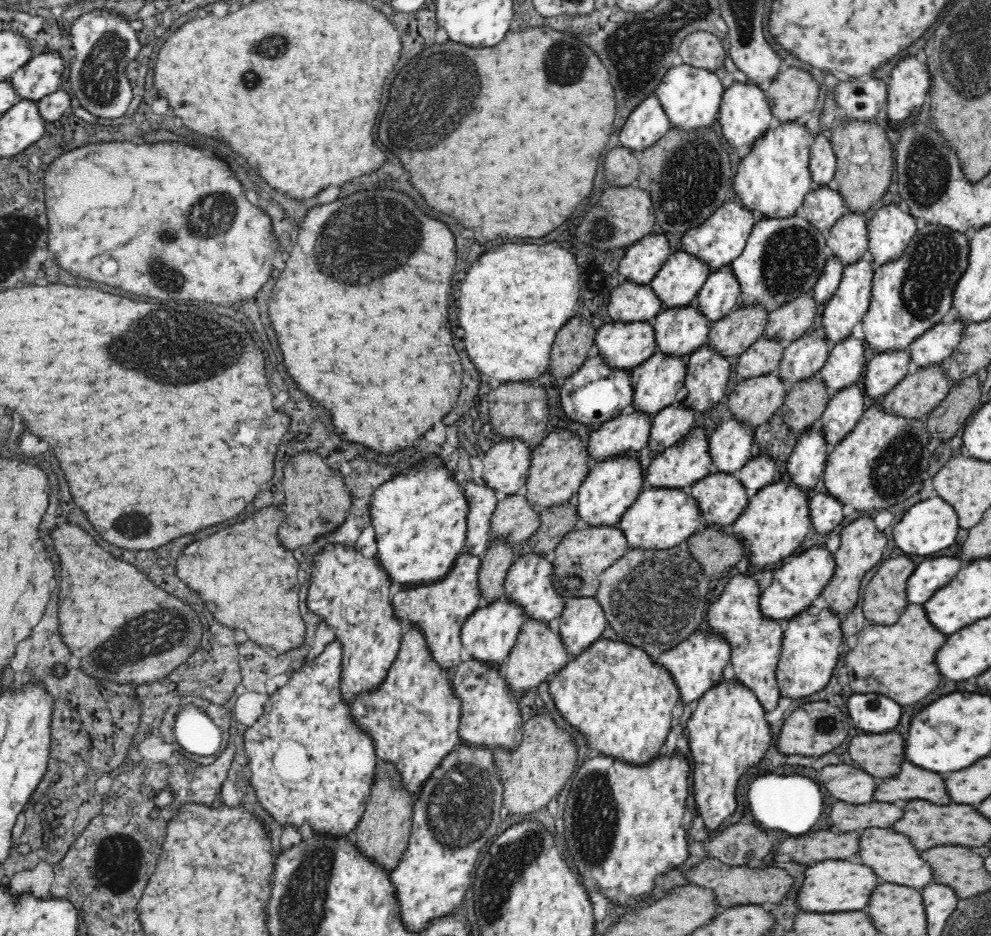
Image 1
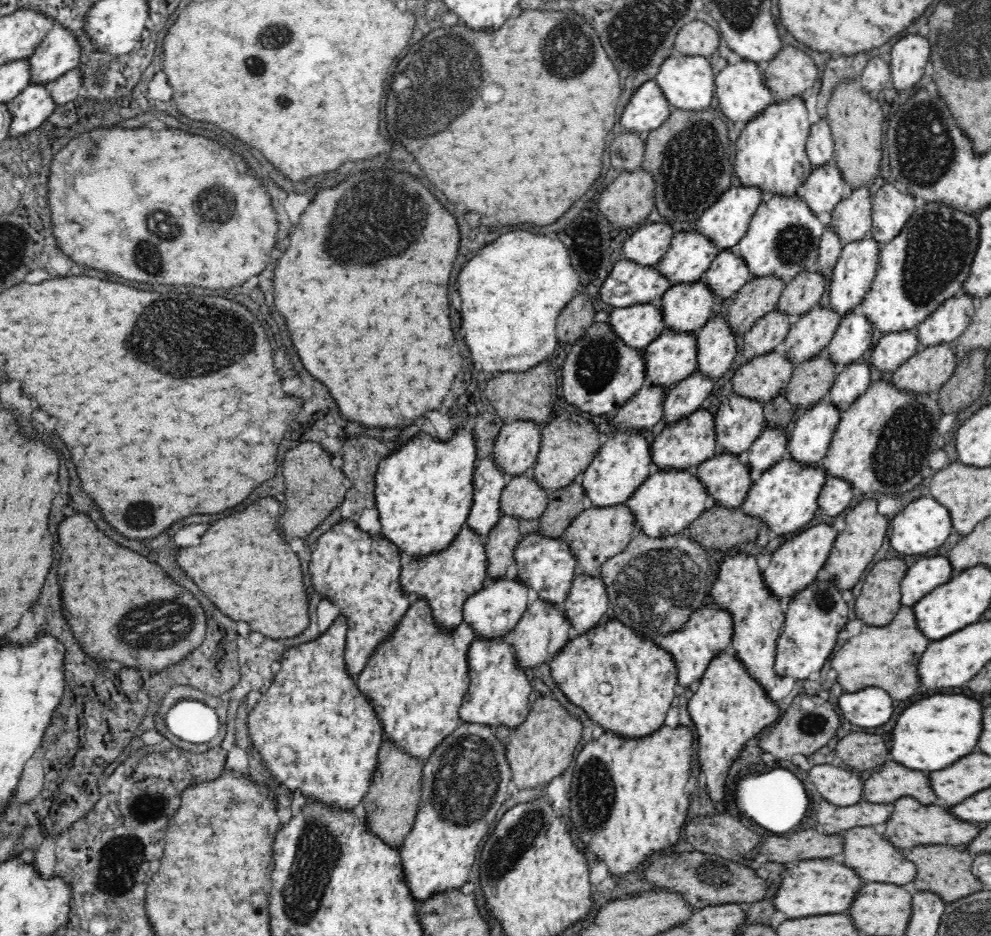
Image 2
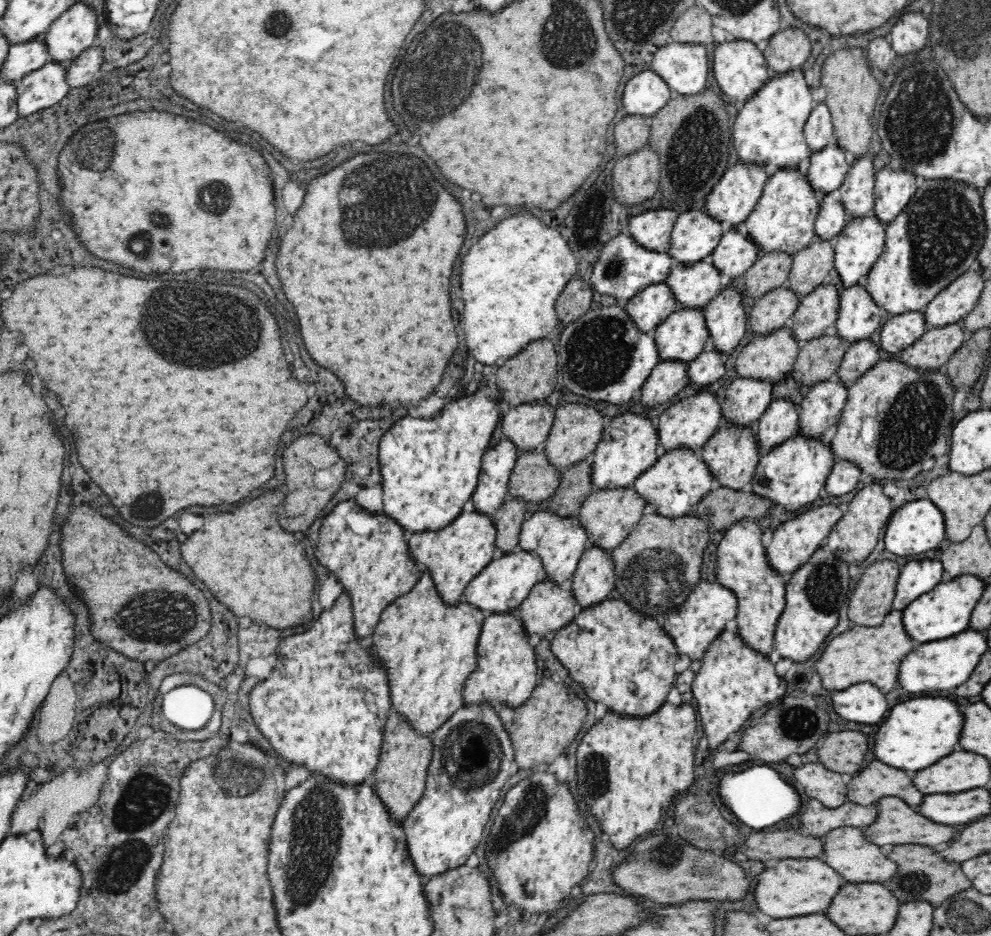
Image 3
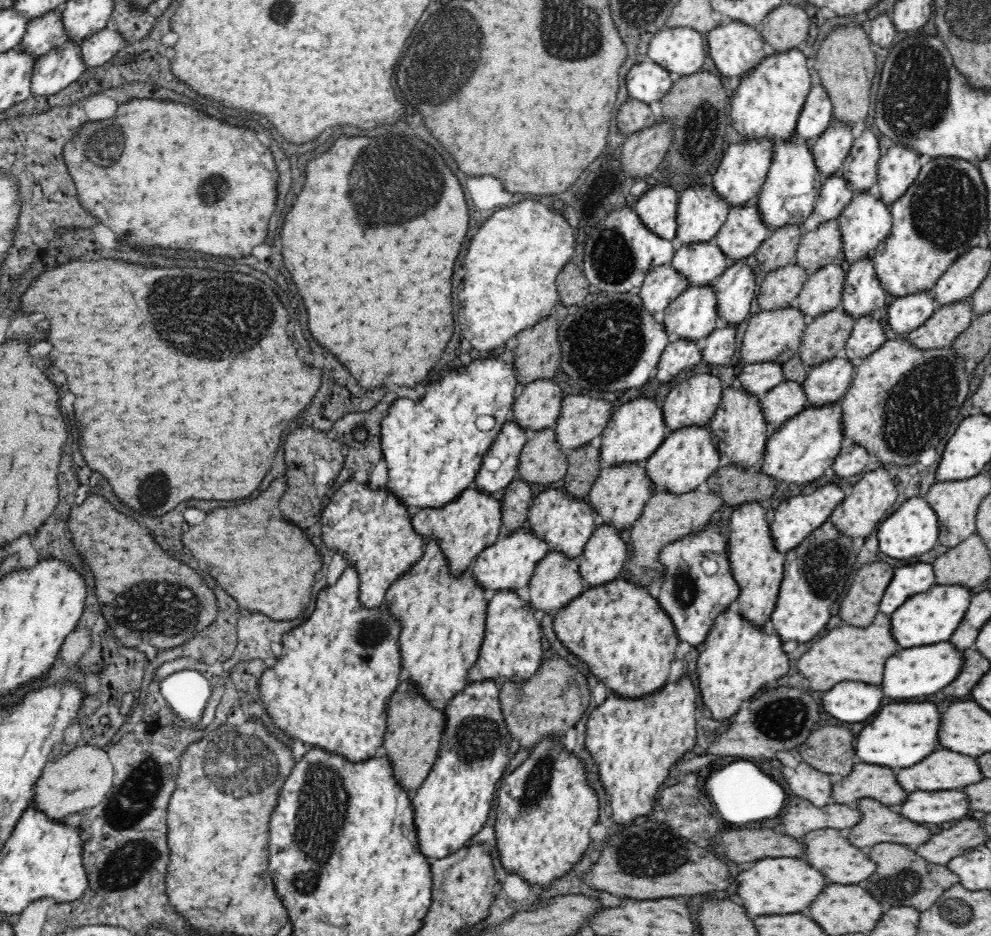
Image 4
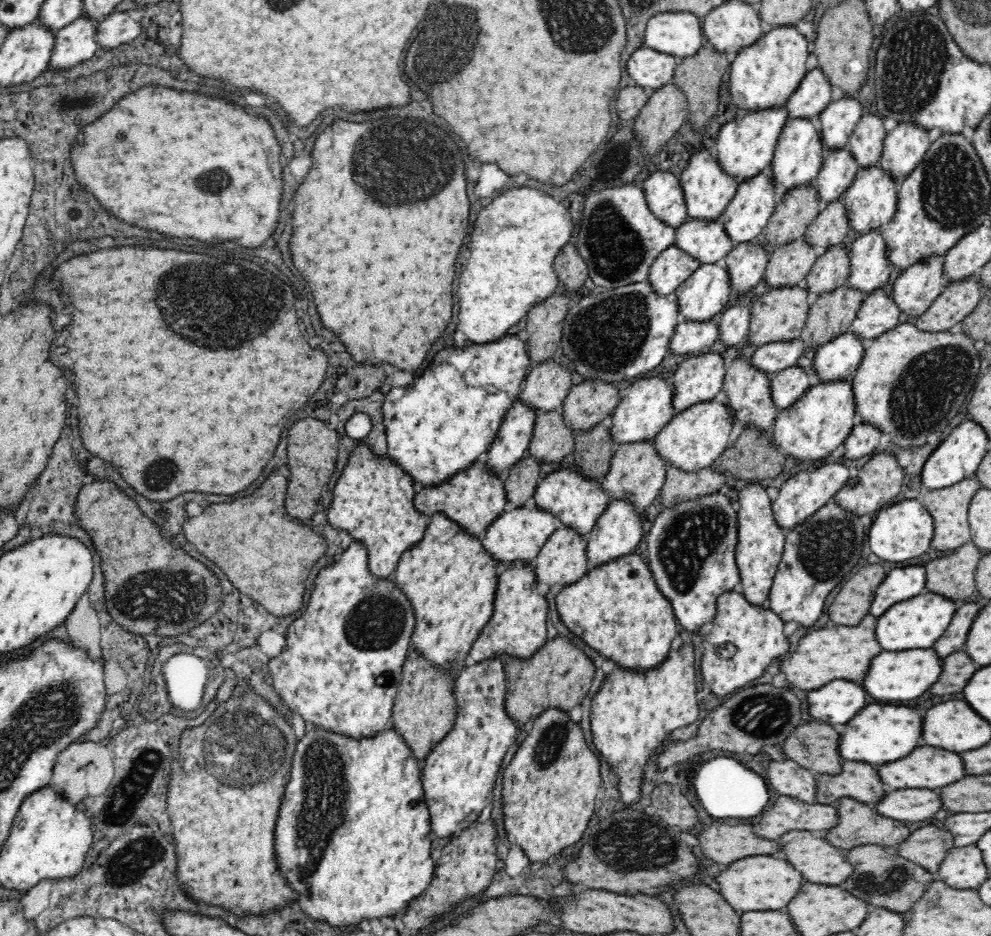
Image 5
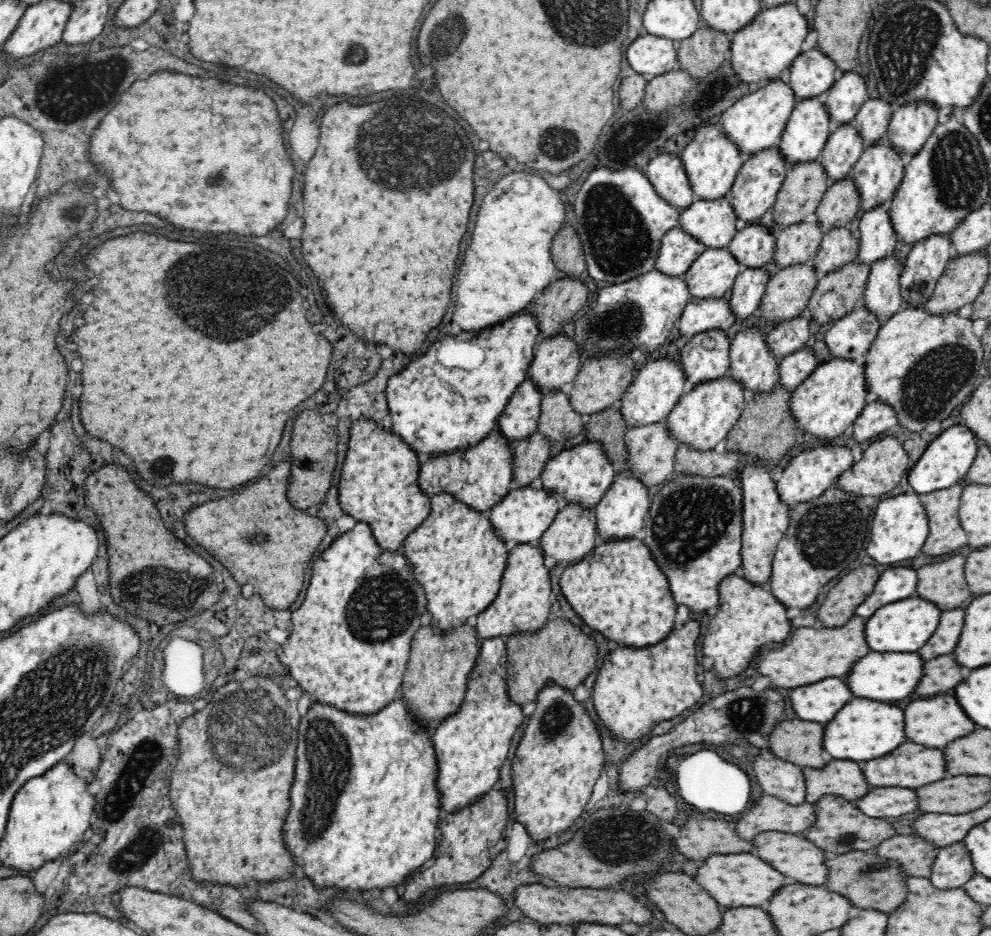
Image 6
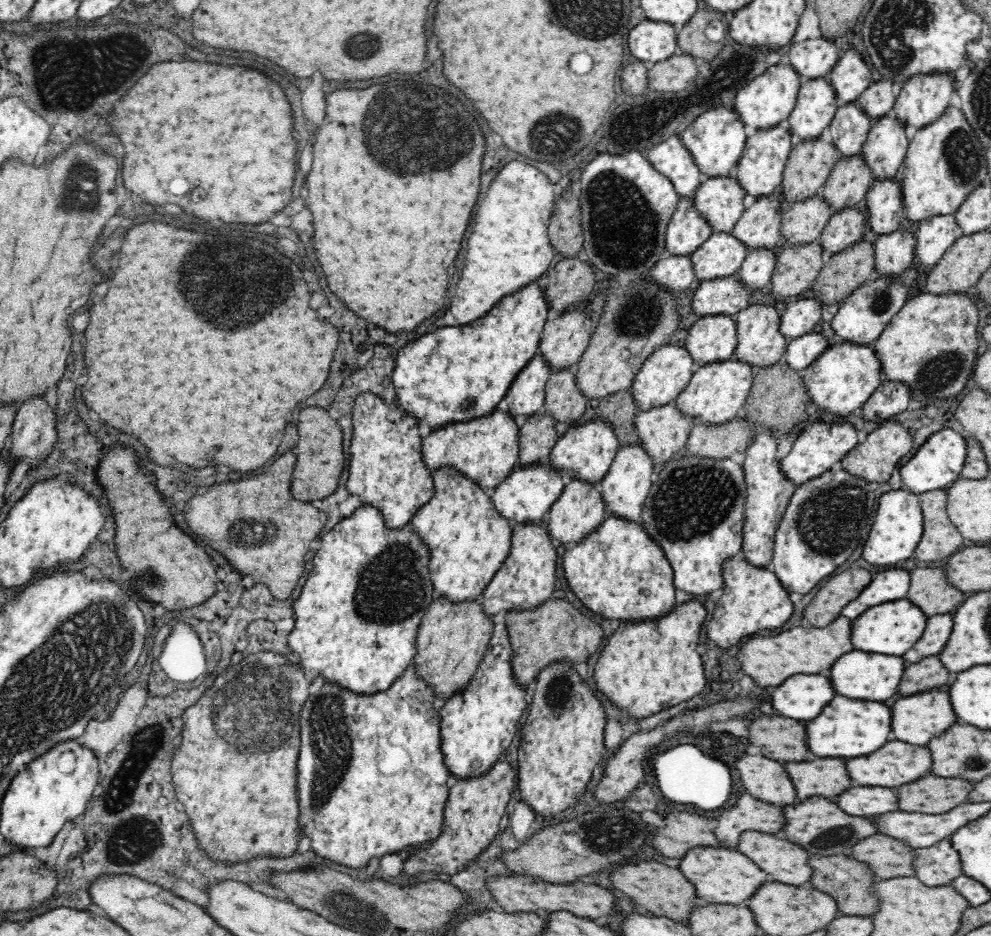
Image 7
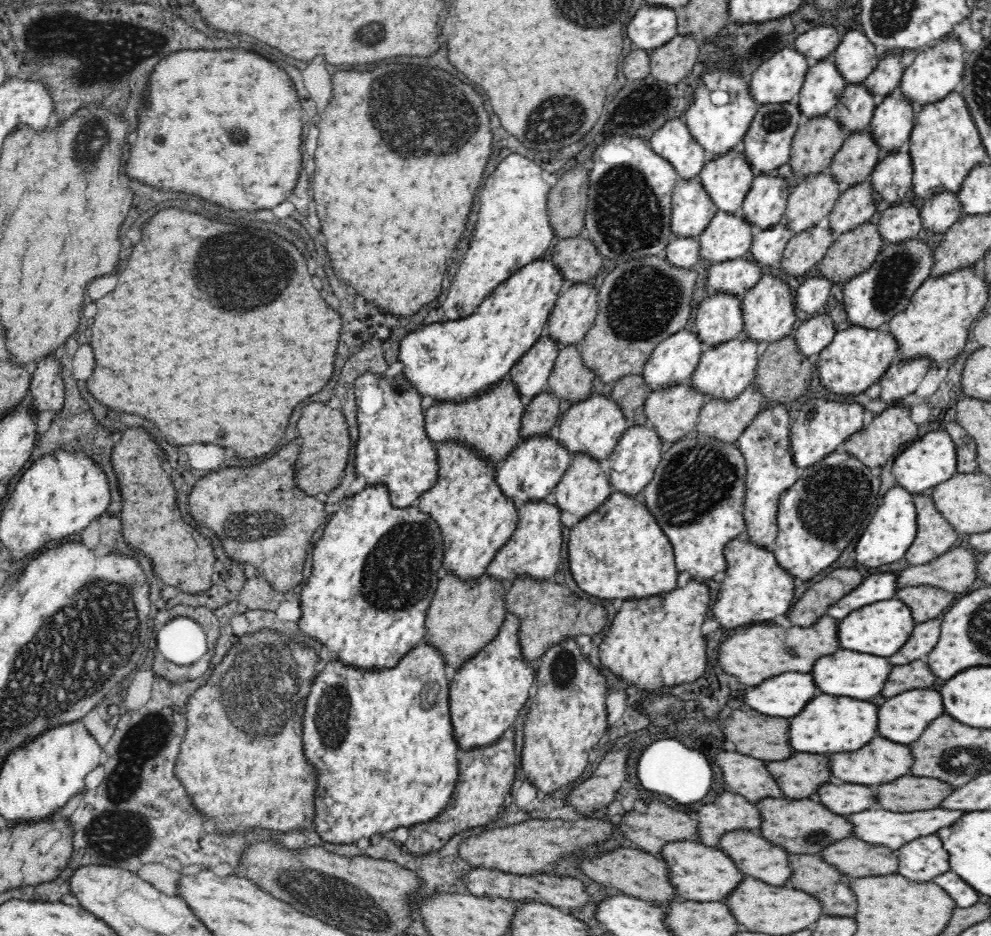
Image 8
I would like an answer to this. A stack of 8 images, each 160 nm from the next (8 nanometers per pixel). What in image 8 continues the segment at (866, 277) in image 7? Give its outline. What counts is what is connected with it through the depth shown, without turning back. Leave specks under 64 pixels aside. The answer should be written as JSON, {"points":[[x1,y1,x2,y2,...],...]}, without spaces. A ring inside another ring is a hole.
{"points":[[868,222,835,237,816,274,843,288,852,277,868,272,886,245,878,227]]}

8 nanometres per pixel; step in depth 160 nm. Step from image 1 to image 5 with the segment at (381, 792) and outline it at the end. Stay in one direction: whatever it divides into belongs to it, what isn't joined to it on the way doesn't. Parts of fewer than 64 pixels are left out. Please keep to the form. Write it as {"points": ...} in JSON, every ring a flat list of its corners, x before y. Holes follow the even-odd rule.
{"points":[[410,651,403,664,403,678,393,704,390,727,404,739,416,760,425,760,450,732,456,718,454,683,456,678,447,678,418,651]]}

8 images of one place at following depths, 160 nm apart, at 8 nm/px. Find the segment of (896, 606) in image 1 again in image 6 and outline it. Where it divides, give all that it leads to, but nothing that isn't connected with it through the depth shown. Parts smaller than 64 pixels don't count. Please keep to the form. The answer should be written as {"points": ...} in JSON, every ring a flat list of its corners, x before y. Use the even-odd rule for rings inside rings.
{"points":[[862,566,845,574,822,602,818,620,828,628,846,624,854,616,856,608,872,594,878,576,880,574,874,566]]}

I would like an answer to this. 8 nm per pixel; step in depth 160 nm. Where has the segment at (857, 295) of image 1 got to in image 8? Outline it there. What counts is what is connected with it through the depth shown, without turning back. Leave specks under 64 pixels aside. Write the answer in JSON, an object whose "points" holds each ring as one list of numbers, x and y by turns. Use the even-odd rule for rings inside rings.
{"points":[[887,96,877,107,870,121,868,132,881,150,882,157,898,154,908,145,914,118,910,101]]}

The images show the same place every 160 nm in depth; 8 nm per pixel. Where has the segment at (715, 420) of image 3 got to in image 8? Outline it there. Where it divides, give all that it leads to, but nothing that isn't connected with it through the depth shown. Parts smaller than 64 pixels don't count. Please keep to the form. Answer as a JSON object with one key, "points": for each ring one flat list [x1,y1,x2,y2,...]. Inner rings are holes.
{"points":[[712,293,699,304,694,323,704,349,739,338,744,328,741,301,728,293]]}

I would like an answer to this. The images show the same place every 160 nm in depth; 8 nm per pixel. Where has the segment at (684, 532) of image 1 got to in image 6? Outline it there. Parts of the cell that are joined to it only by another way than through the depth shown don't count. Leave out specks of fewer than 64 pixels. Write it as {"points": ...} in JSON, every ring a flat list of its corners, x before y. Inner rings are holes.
{"points":[[727,375,696,385,690,392,683,394,672,412,668,413,664,425,678,446,686,445,692,451,702,452,719,449,739,421,746,402,747,395,742,383]]}

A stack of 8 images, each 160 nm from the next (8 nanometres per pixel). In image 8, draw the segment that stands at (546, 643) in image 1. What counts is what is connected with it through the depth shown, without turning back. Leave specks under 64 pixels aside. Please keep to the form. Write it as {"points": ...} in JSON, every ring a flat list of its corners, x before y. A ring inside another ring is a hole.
{"points":[[590,455,572,456,571,465,566,469,564,476,556,485,554,496,556,496,556,507,560,509,560,514,574,514,576,523,578,518,587,517,592,514,610,495,610,481,608,474,600,467,600,461,590,457]]}

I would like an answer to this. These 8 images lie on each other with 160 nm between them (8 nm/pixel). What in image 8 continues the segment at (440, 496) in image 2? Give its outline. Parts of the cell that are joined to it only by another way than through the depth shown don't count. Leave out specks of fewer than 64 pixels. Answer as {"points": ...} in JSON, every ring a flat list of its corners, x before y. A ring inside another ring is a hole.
{"points":[[538,260,523,266,518,272,500,283,477,308,475,313,463,319,432,323,422,330,416,330,402,338,397,360,402,363,402,375,420,393,420,398,428,396,434,404,464,404,468,400,478,400,494,385,508,377,512,367,528,352,529,348,545,333,548,318,565,288,560,271,548,260]]}

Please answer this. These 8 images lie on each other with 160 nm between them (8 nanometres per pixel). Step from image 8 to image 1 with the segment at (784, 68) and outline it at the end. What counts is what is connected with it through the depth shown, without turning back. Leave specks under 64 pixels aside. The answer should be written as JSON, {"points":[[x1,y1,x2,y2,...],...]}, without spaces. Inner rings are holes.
{"points":[[726,202,698,228,691,228,683,234,680,242,682,251,692,253,708,264,711,273,720,272,722,268,729,268,736,261,737,256,742,254,756,221,755,216,748,209,744,209,742,204]]}

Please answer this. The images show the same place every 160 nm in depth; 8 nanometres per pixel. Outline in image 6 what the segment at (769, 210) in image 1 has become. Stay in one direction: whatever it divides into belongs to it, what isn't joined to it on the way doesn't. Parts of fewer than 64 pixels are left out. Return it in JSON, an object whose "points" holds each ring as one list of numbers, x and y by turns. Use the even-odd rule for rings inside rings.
{"points":[[796,3,765,8,743,29,735,32,731,41,731,63,736,76,748,85,770,84,781,80,784,70,791,68,802,52,802,43,808,34,808,22,802,16]]}

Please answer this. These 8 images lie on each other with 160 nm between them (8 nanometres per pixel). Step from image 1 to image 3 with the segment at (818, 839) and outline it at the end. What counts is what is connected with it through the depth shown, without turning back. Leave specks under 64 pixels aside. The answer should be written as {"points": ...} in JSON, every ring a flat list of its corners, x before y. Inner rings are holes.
{"points":[[794,830,778,832,754,832,746,840,746,854,752,860,772,858,804,858,822,856,824,848,818,838,798,834]]}

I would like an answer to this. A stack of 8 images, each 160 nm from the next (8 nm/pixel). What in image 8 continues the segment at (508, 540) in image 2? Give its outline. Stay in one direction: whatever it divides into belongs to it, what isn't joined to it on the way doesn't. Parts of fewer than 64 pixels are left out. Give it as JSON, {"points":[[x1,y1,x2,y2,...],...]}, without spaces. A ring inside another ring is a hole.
{"points":[[546,390,535,397,521,416,520,438,523,441,550,435,551,428,556,426,560,400]]}

